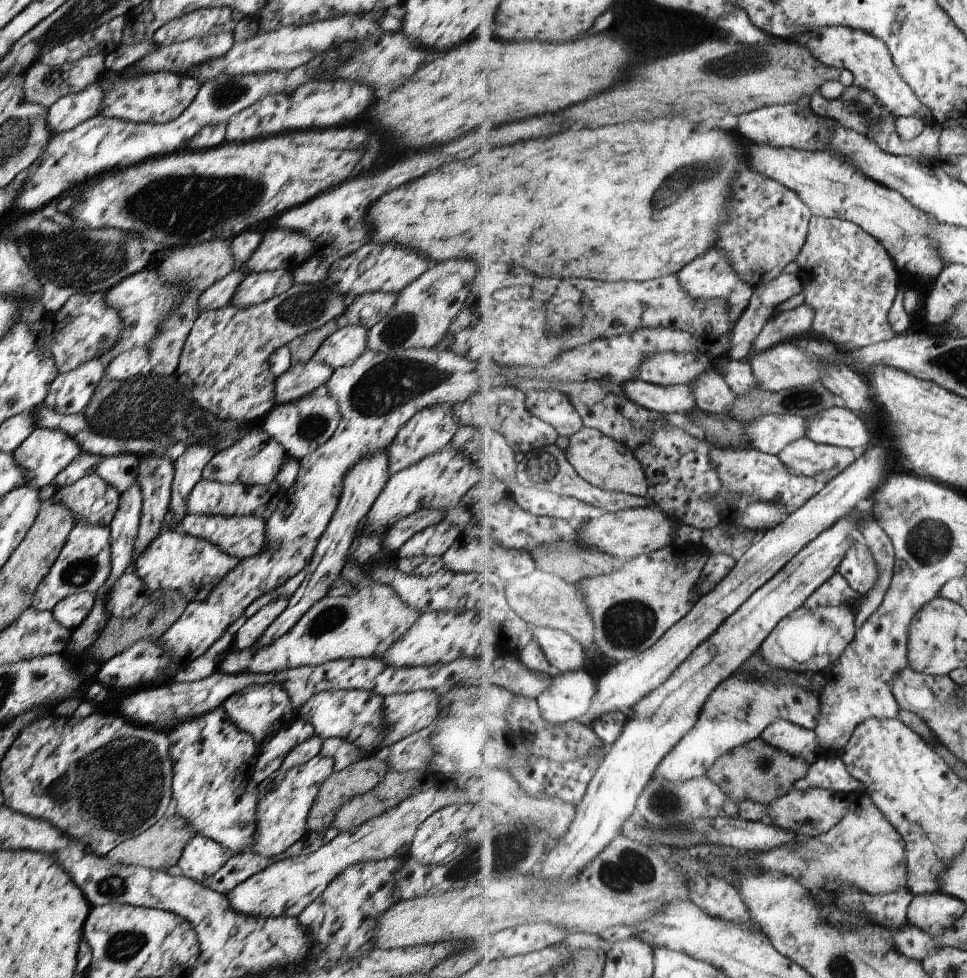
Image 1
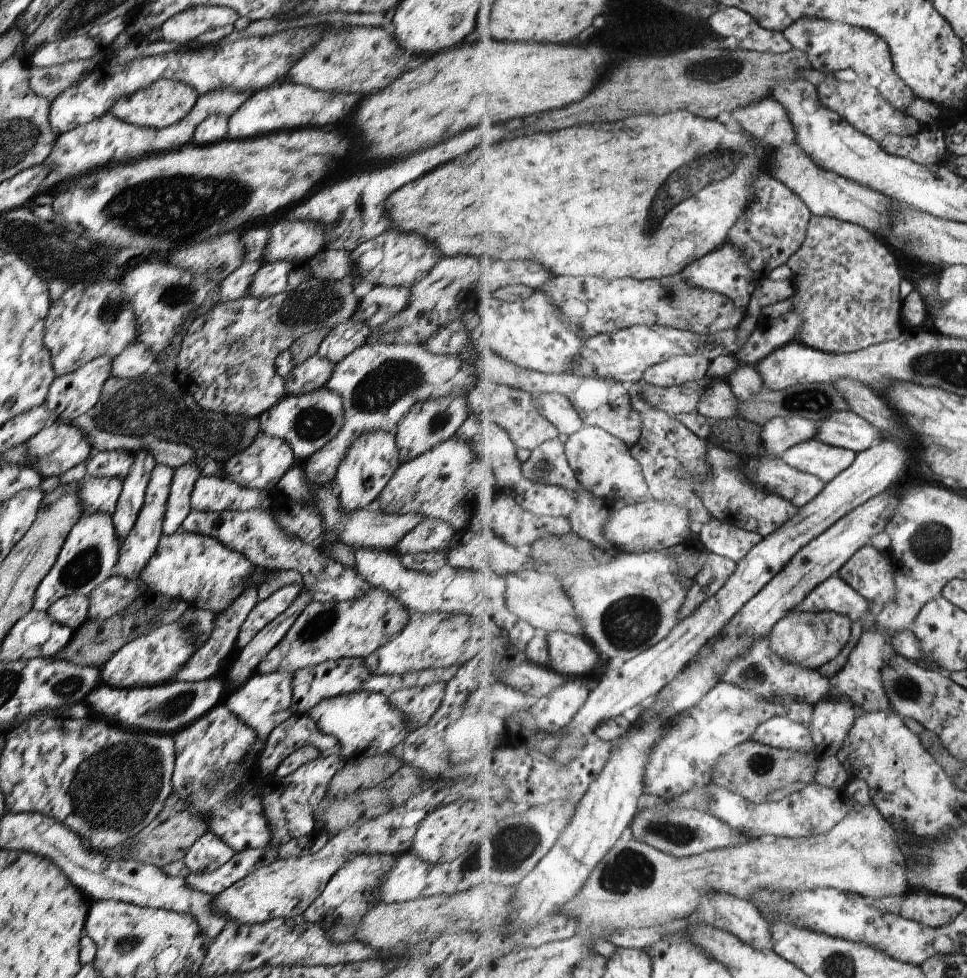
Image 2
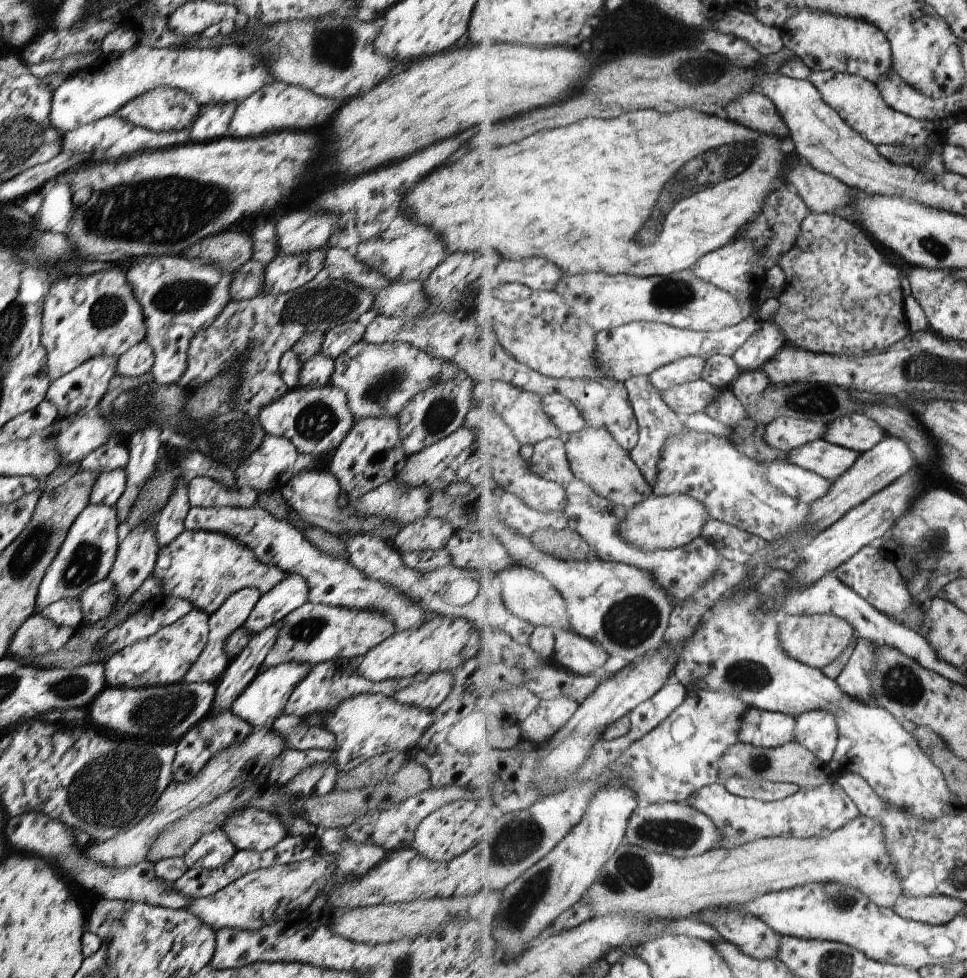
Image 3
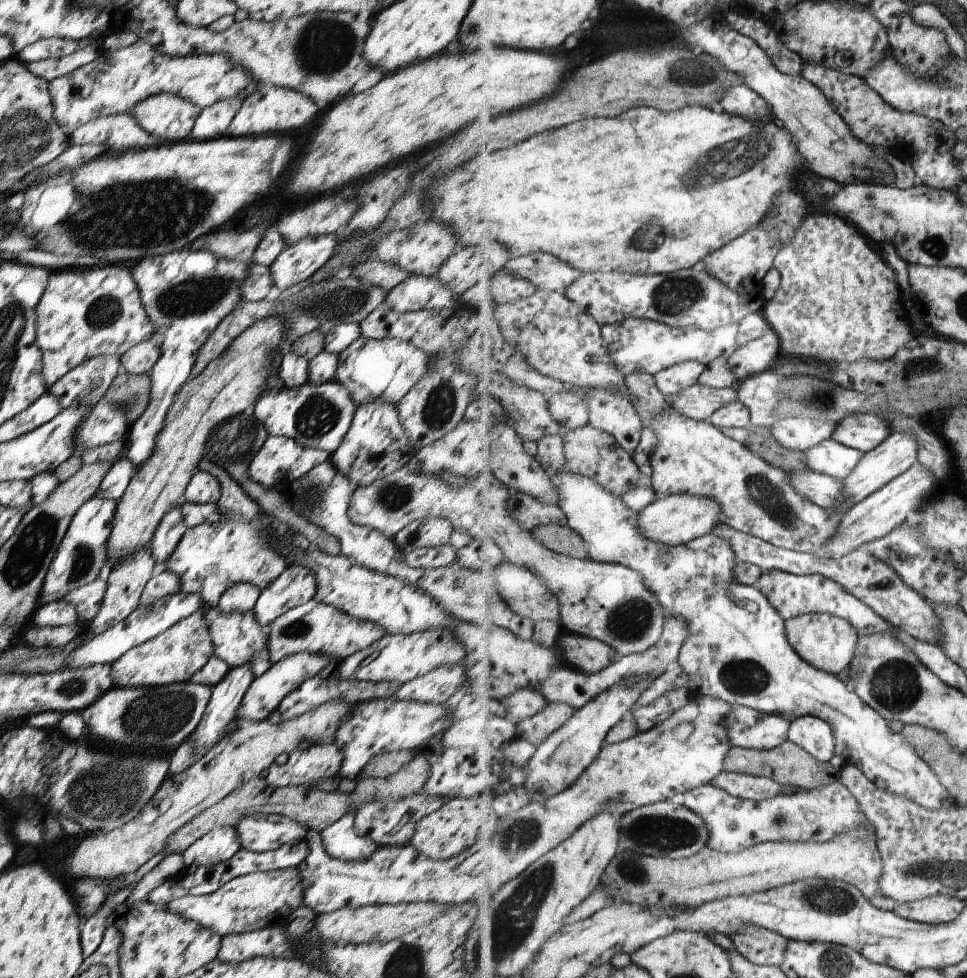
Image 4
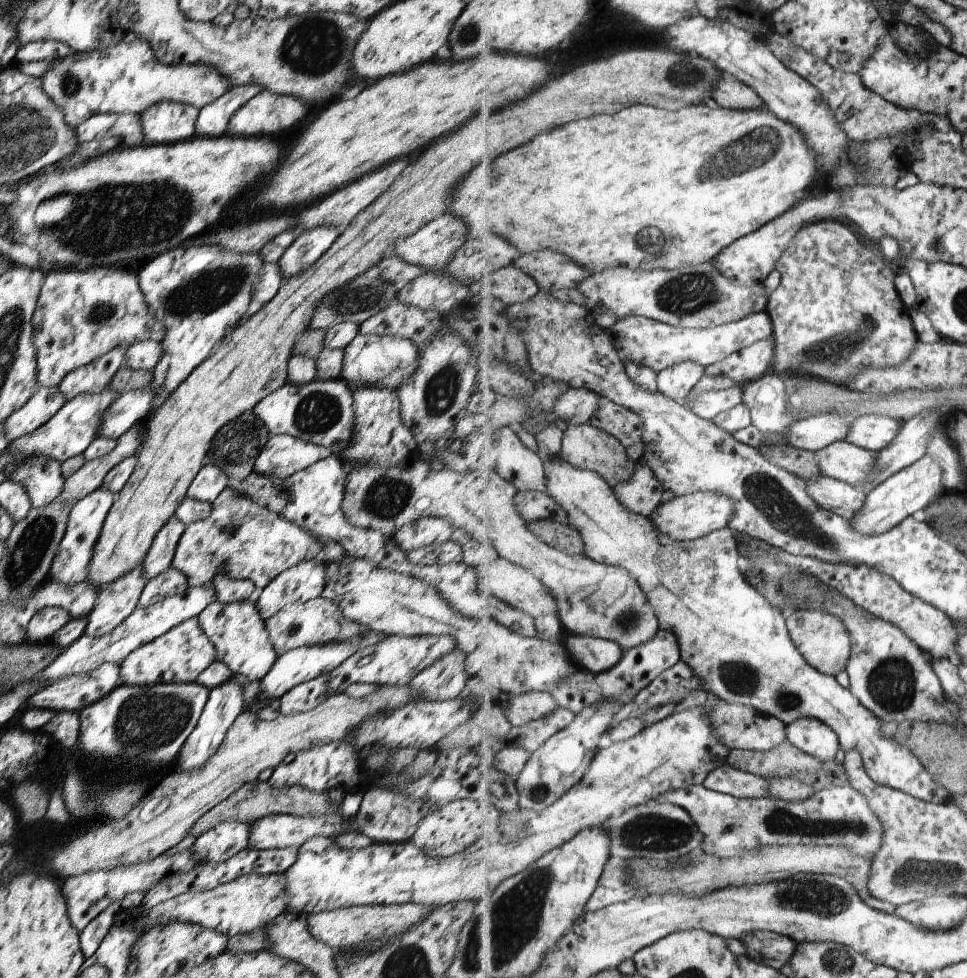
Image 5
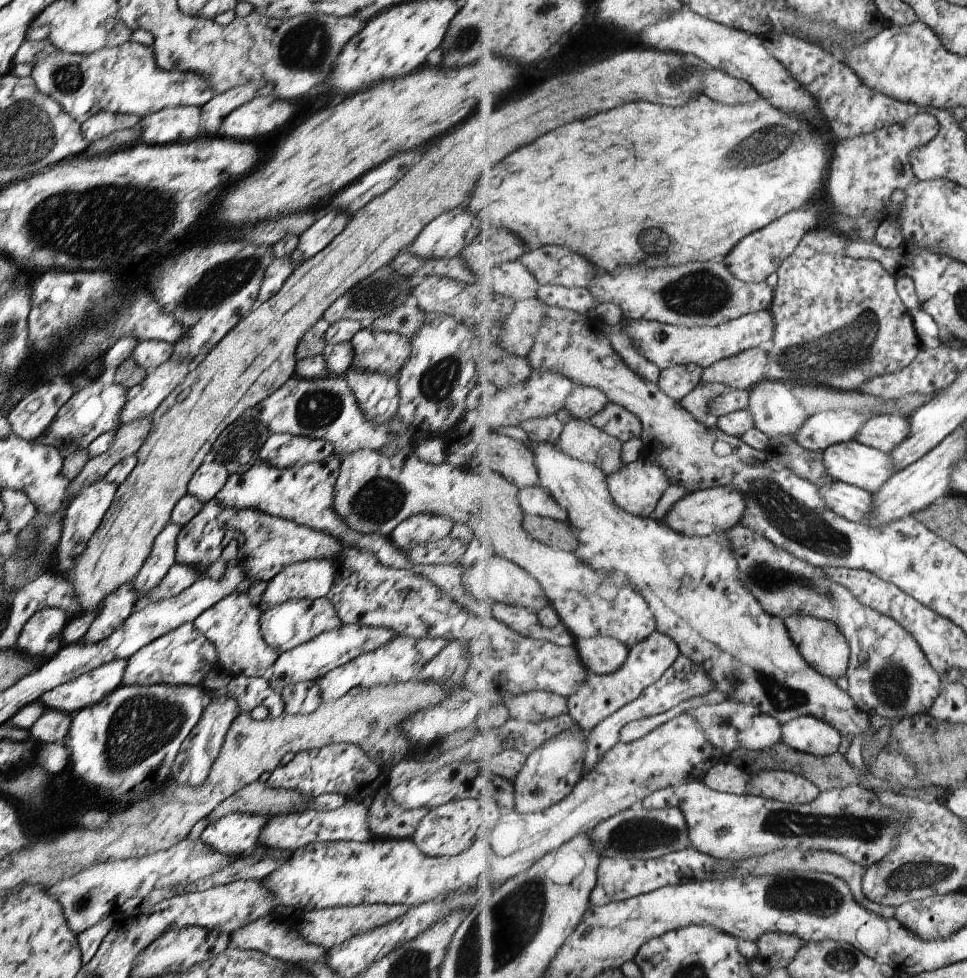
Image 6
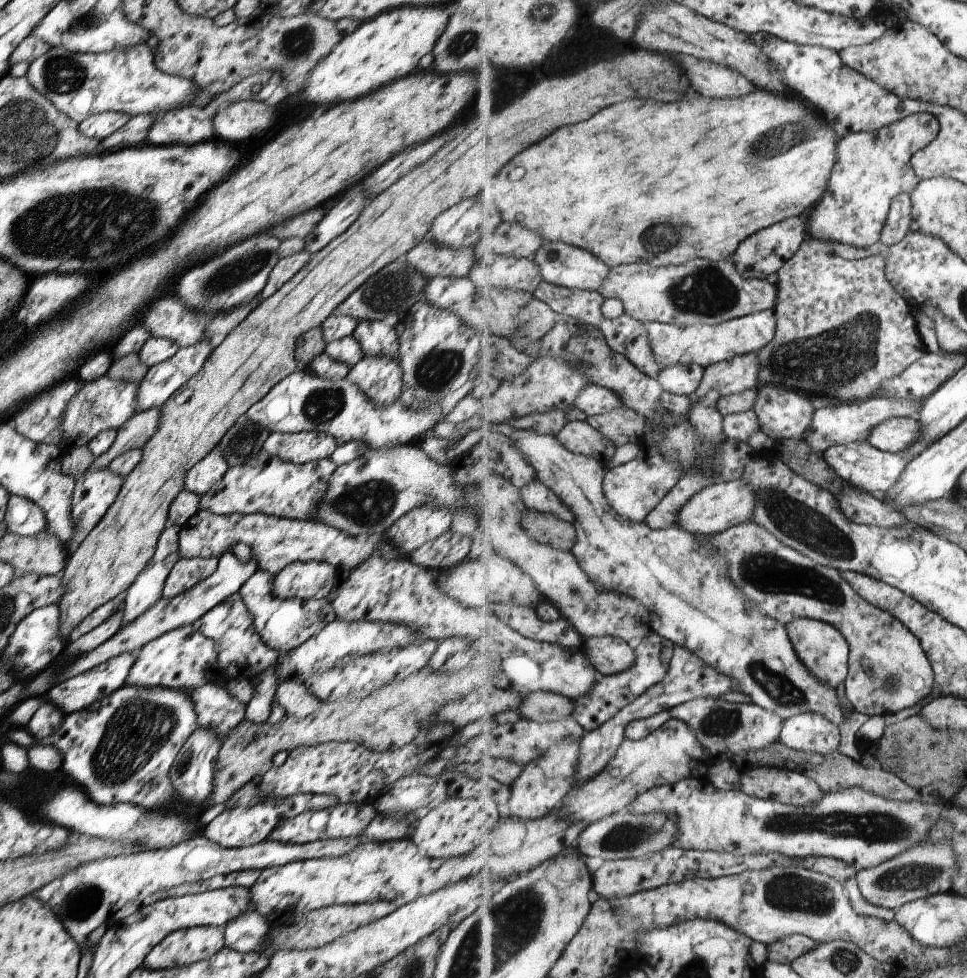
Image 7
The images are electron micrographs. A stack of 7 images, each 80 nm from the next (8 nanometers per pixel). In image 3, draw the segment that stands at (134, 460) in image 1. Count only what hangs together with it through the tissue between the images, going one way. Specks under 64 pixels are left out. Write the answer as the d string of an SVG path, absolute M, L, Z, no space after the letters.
M123 439L117 442L102 444L84 456L79 463L80 470L106 473L115 469L123 469L128 463L128 450Z

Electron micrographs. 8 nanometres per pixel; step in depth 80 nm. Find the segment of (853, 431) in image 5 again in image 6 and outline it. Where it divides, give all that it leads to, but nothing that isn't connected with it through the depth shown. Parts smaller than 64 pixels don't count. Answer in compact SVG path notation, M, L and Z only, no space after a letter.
M881 415L869 419L853 440L868 447L890 453L908 437L910 418L904 415Z

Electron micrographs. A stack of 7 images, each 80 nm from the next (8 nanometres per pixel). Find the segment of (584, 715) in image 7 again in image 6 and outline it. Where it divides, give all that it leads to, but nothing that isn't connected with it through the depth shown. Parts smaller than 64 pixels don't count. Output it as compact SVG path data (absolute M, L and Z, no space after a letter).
M661 631L653 633L647 640L630 648L626 663L615 672L601 675L590 671L580 689L566 697L569 713L581 729L593 730L621 707L633 702L648 686L655 684L681 653L673 638Z

